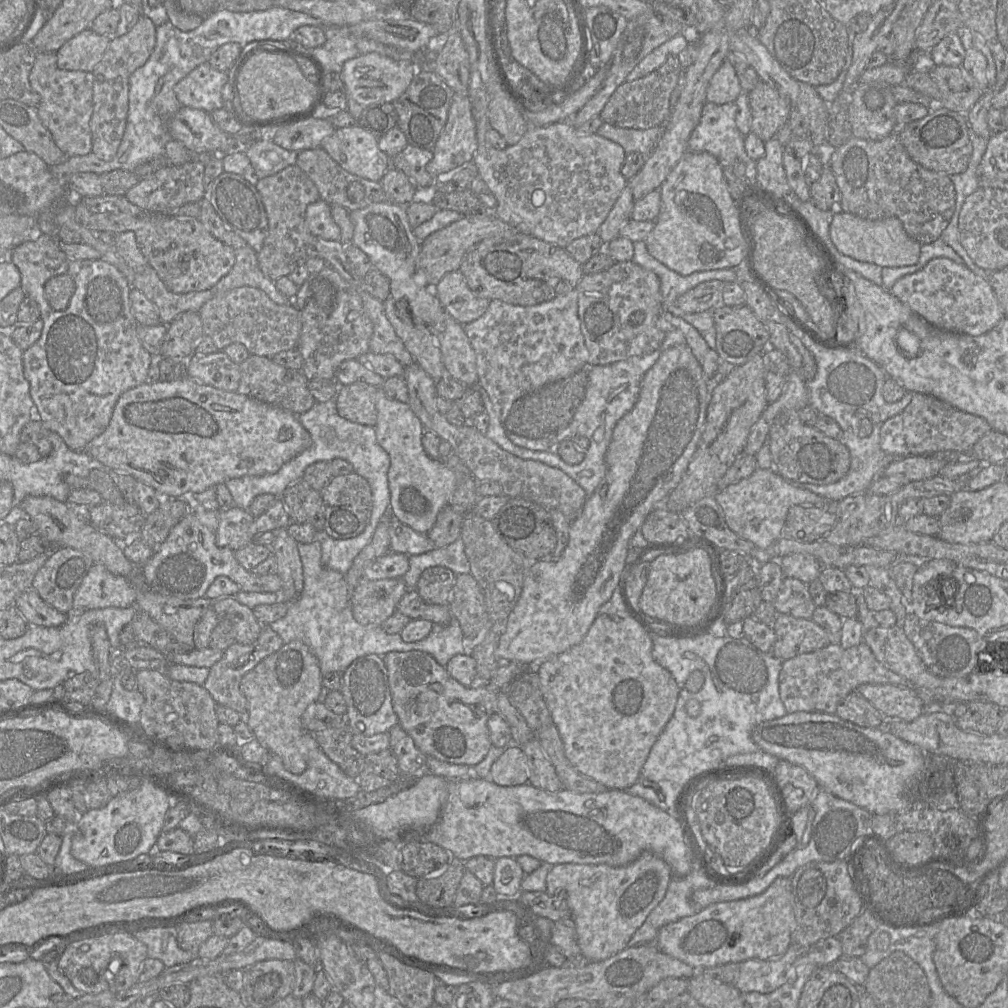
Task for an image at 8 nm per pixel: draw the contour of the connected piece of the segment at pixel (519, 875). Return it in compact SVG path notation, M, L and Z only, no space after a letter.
M501 857L495 860L492 886L499 897L516 897L521 891L524 876L514 858Z

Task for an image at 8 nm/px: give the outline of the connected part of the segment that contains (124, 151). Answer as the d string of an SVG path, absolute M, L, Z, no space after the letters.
M274 6L267 10L253 12L233 12L216 8L204 18L200 26L188 32L179 30L169 20L162 25L157 26L155 31L155 47L149 59L143 66L136 69L129 78L129 107L126 126L114 158L111 161L104 161L99 159L92 152L83 156L70 156L63 163L50 166L50 172L57 179L63 180L63 182L65 181L66 187L66 179L75 173L93 172L100 175L116 169L134 171L140 165L149 162L154 158L165 157L165 145L172 139L167 128L167 121L182 107L174 93L173 88L176 83L188 75L197 66L207 62L212 53L223 44L236 42L243 47L244 45L251 44L250 42L257 41L286 41L292 37L297 28L304 25L319 26L323 28L328 26L328 24L323 24L321 20L306 13Z

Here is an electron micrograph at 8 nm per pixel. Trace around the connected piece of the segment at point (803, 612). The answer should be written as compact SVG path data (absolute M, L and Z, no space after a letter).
M787 576L783 580L773 605L778 613L804 619L811 619L817 607L809 592L808 584Z

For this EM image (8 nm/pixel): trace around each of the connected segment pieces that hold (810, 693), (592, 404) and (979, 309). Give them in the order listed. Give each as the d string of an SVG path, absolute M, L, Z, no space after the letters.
M833 641L826 647L803 653L783 660L779 674L779 693L788 713L825 712L835 714L838 703L863 684L892 684L899 687L913 687L922 699L926 709L937 708L934 697L929 692L914 687L907 679L884 667L863 641L844 649Z
M674 330L667 332L661 346L650 354L631 356L607 365L591 366L585 397L567 427L557 433L538 439L530 439L508 432L509 440L515 445L529 450L546 451L554 450L561 441L571 440L576 435L586 437L589 446L585 451L584 463L580 465L580 469L587 465L587 470L591 472L591 475L581 477L577 473L579 477L575 479L575 482L583 488L587 497L590 496L605 476L605 454L611 441L613 429L617 421L634 407L639 397L640 383L644 374L656 363L663 351L682 344L686 344L685 336L680 330Z
M945 257L933 258L922 269L902 276L890 293L933 326L951 332L979 336L1005 317L989 281Z

